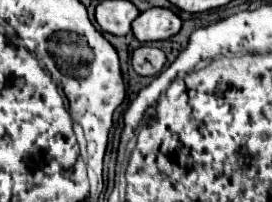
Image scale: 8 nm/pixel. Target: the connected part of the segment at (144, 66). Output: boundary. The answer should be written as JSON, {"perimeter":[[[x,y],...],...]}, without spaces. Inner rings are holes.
{"perimeter":[[[142,45],[132,53],[132,67],[138,75],[156,77],[164,65],[166,65],[166,53],[158,47]]]}

